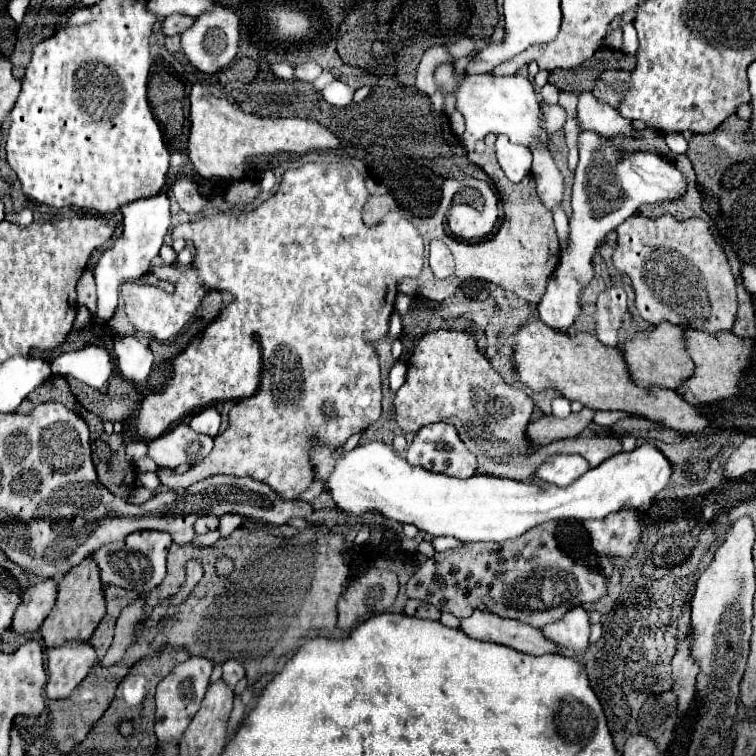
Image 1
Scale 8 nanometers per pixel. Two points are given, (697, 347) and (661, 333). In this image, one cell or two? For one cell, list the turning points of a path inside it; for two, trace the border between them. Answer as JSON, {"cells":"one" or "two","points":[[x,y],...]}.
{"cells":"two","points":[[677,391],[691,377],[695,370],[695,364],[688,356],[687,347],[685,347],[683,339],[684,327]]}

